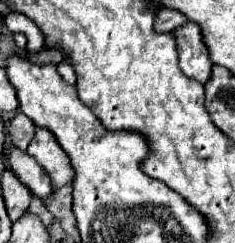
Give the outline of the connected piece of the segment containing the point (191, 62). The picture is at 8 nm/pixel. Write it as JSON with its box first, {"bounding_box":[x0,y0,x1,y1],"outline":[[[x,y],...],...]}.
{"bounding_box":[174,23,210,83],"outline":[[[186,23],[174,31],[178,53],[180,53],[180,69],[186,77],[198,79],[204,83],[210,77],[210,53],[202,45],[202,31],[194,23]]]}

